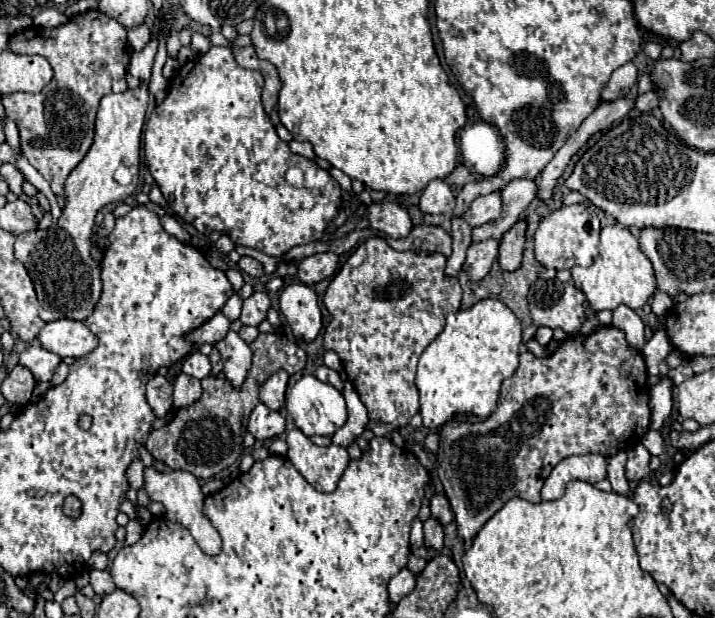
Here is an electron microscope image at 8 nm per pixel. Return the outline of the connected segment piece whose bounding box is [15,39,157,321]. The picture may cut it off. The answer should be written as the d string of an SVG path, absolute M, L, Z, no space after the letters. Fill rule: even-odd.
M151 39L151 47L143 51L132 52L129 73L141 80L139 89L127 89L119 95L105 95L99 105L97 123L95 123L95 141L85 155L85 159L71 171L65 183L65 209L57 223L49 229L23 233L15 241L15 257L25 265L29 277L33 279L37 297L39 297L39 315L43 321L55 319L77 319L85 321L99 297L101 297L101 267L89 253L93 221L101 207L109 203L125 201L137 185L139 161L141 161L141 141L145 124L145 109L149 105L149 81L151 67L157 53L157 39ZM127 167L133 175L129 185L119 185L115 181L115 171Z

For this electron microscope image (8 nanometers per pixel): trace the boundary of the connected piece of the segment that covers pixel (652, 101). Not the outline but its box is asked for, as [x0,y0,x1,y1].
[635,89,659,113]

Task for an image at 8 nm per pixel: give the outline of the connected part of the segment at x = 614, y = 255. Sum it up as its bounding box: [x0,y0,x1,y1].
[571,225,657,311]

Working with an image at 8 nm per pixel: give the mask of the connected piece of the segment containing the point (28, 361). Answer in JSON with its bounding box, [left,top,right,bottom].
[21,345,61,381]

